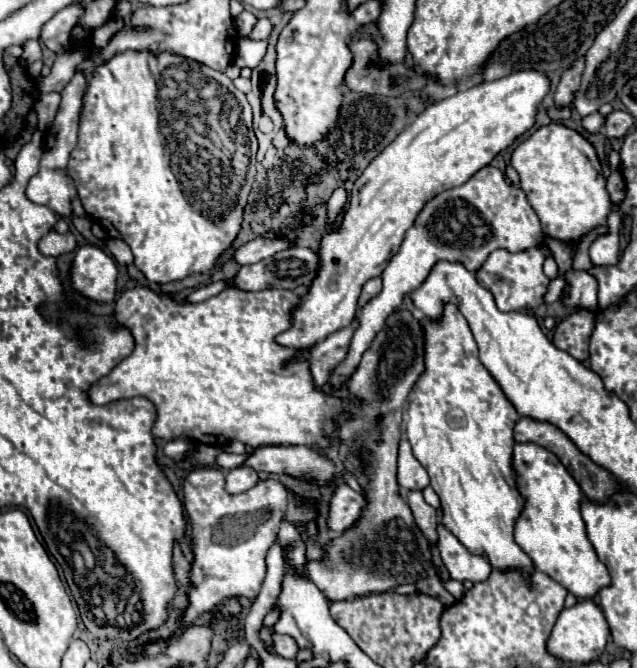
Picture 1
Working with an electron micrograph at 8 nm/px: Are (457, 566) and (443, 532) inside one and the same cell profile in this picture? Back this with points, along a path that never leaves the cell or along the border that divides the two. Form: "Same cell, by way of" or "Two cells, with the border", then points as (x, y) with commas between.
Same cell, by way of (447, 559)

